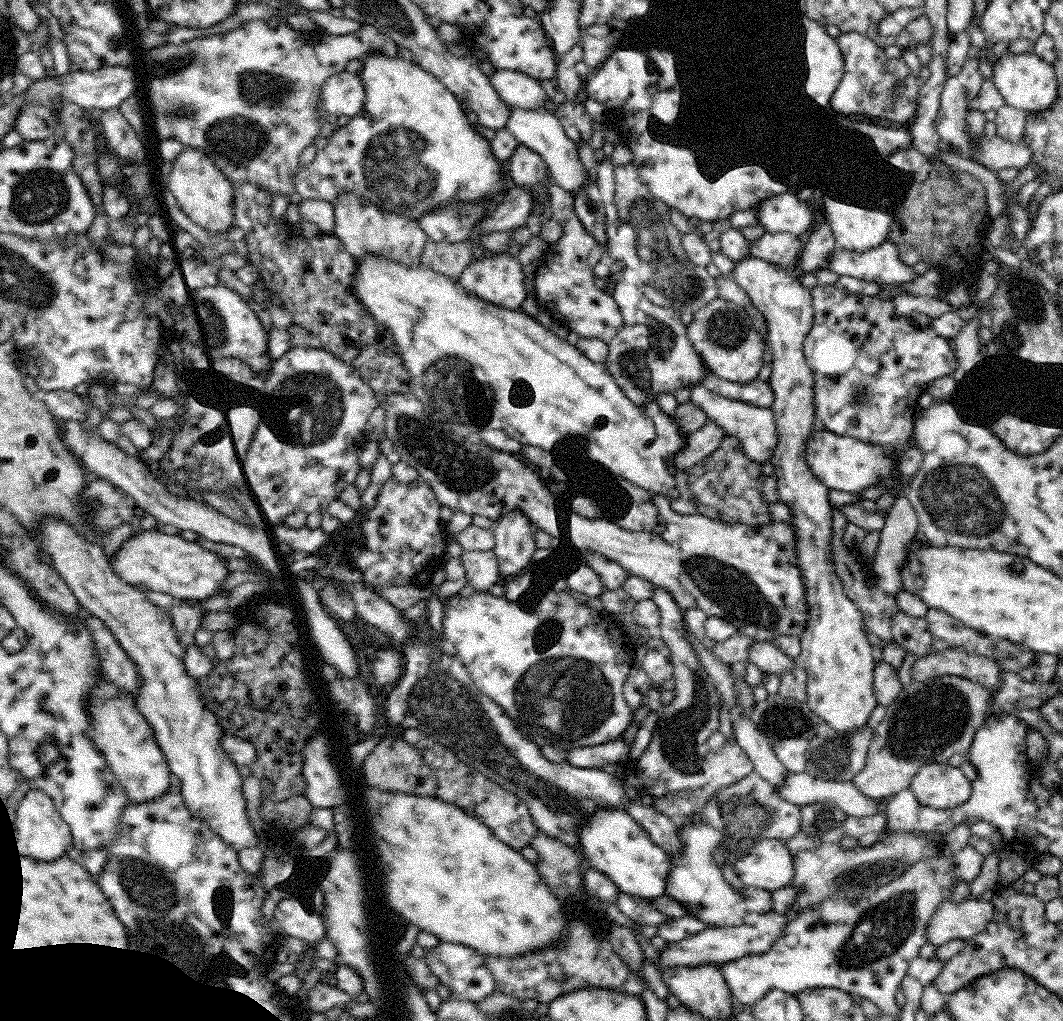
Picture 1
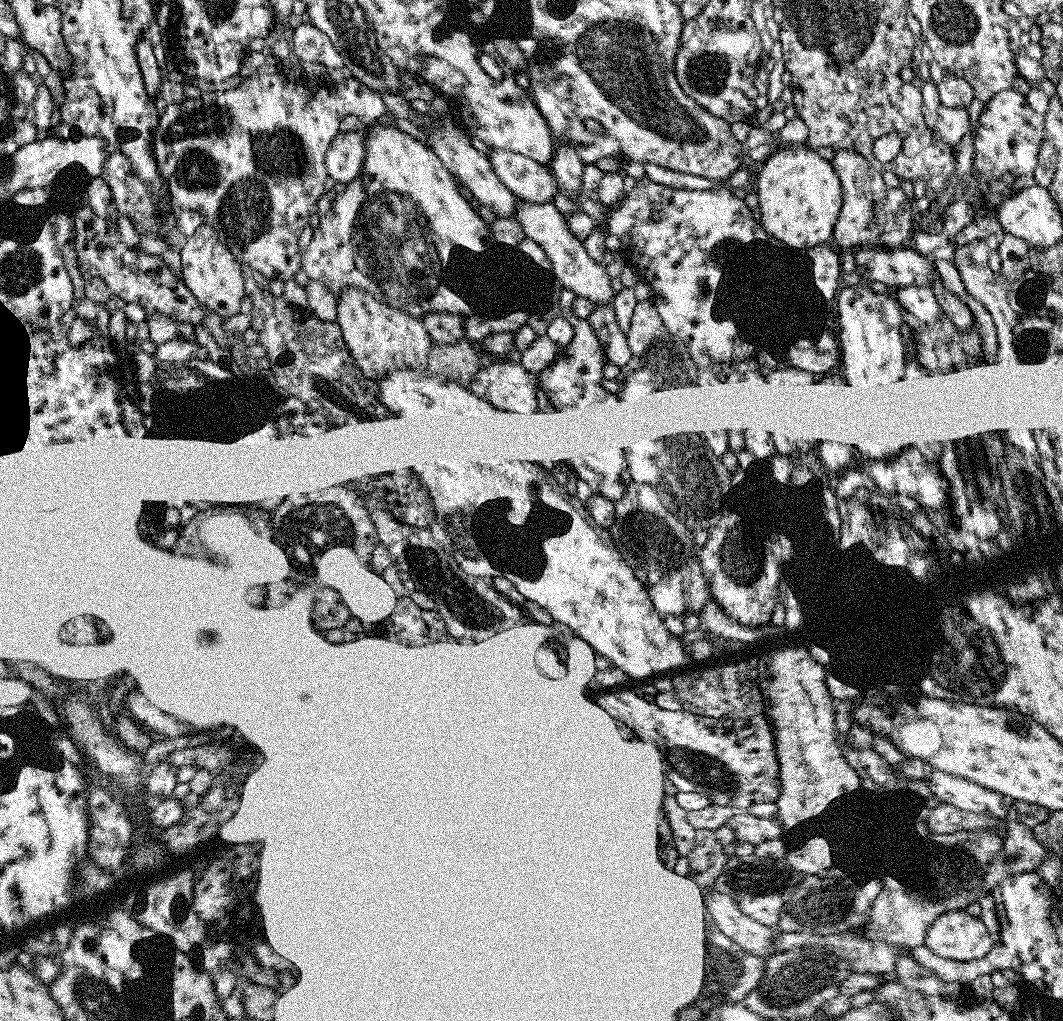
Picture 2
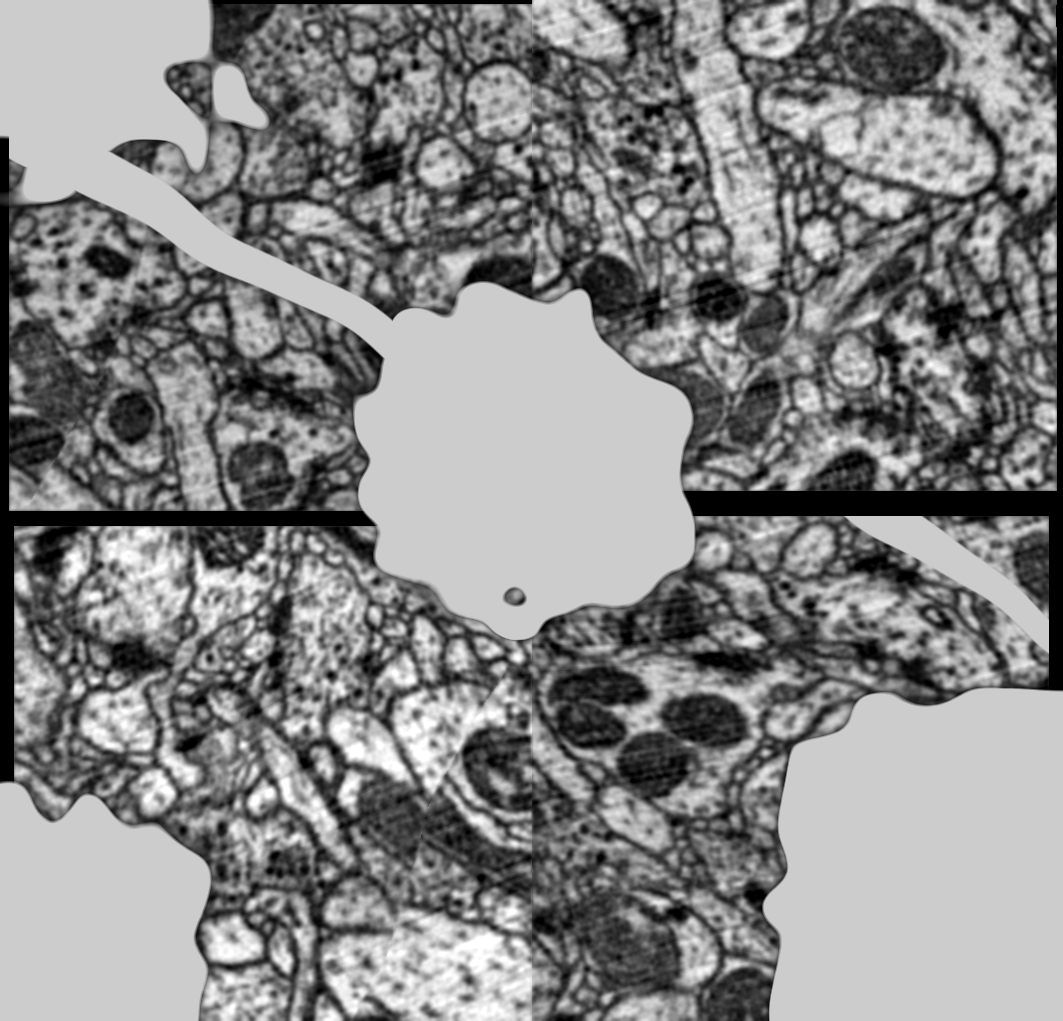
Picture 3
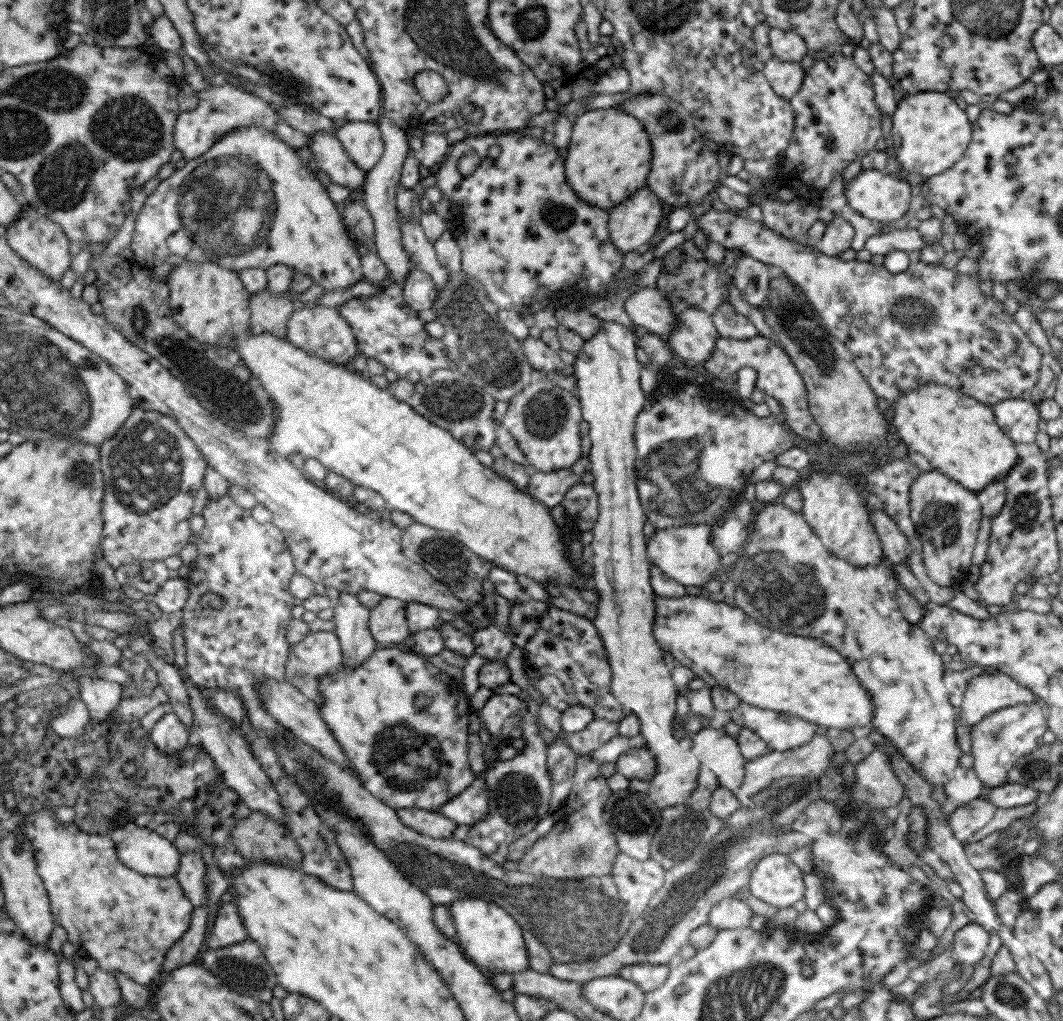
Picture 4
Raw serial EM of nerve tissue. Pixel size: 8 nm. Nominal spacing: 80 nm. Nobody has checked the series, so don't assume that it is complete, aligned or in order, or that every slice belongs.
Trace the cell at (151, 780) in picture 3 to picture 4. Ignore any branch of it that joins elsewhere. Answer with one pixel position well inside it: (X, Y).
(72, 724)

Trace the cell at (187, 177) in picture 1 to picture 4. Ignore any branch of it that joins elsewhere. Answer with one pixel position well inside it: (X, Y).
(41, 242)

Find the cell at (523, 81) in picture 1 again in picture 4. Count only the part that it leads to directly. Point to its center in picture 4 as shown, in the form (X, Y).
(362, 141)

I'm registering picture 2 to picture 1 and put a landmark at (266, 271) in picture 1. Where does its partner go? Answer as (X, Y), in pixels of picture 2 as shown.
(265, 354)

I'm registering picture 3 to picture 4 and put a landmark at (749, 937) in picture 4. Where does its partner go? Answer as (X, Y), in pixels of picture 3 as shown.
(836, 421)

